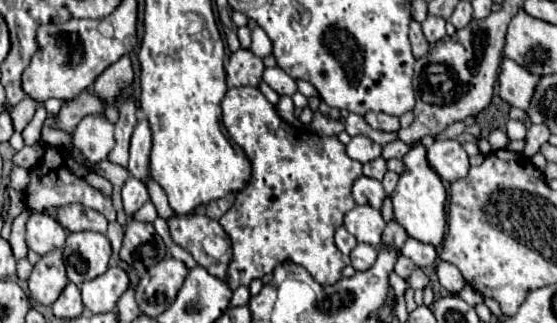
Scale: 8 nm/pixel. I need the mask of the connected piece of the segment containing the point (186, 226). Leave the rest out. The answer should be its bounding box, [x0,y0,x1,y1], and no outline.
[169,213,231,279]

